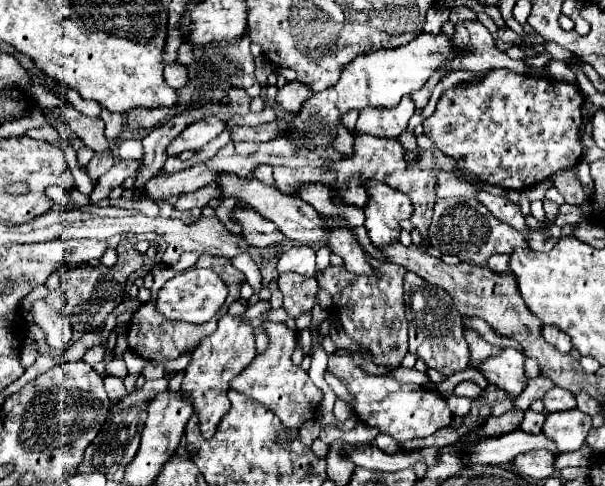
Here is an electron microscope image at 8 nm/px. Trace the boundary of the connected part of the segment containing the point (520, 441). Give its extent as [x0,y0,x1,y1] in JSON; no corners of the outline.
[463,429,555,465]

